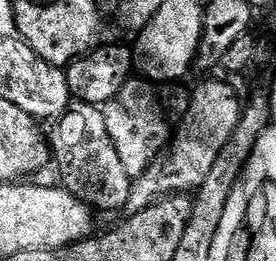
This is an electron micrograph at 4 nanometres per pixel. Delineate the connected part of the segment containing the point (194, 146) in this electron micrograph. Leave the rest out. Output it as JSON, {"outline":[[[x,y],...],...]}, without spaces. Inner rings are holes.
{"outline":[[[206,81],[194,97],[189,98],[188,104],[181,114],[176,126],[176,136],[168,148],[152,162],[138,177],[133,178],[130,187],[131,214],[150,209],[158,201],[175,195],[190,195],[204,183],[208,171],[216,163],[216,155],[224,151],[224,143],[236,131],[238,121],[242,117],[243,106],[238,105],[234,98],[234,89],[222,81]],[[178,137],[178,138],[177,138]]]}

